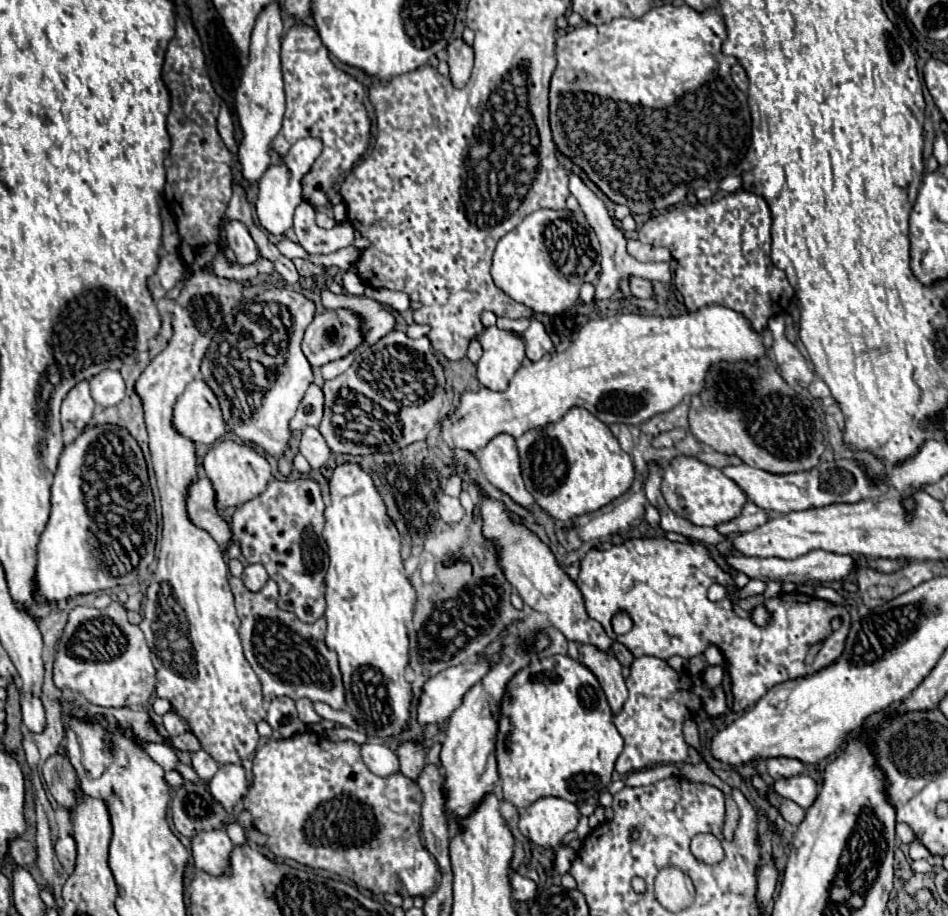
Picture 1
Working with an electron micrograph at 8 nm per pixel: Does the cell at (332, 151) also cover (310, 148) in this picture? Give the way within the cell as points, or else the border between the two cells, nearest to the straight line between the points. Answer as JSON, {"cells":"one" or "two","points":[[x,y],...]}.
{"cells":"two","points":[[278,156],[286,154],[289,148],[301,138],[317,137],[322,141],[323,149],[321,155],[315,160],[311,171],[303,180],[304,200]]}

